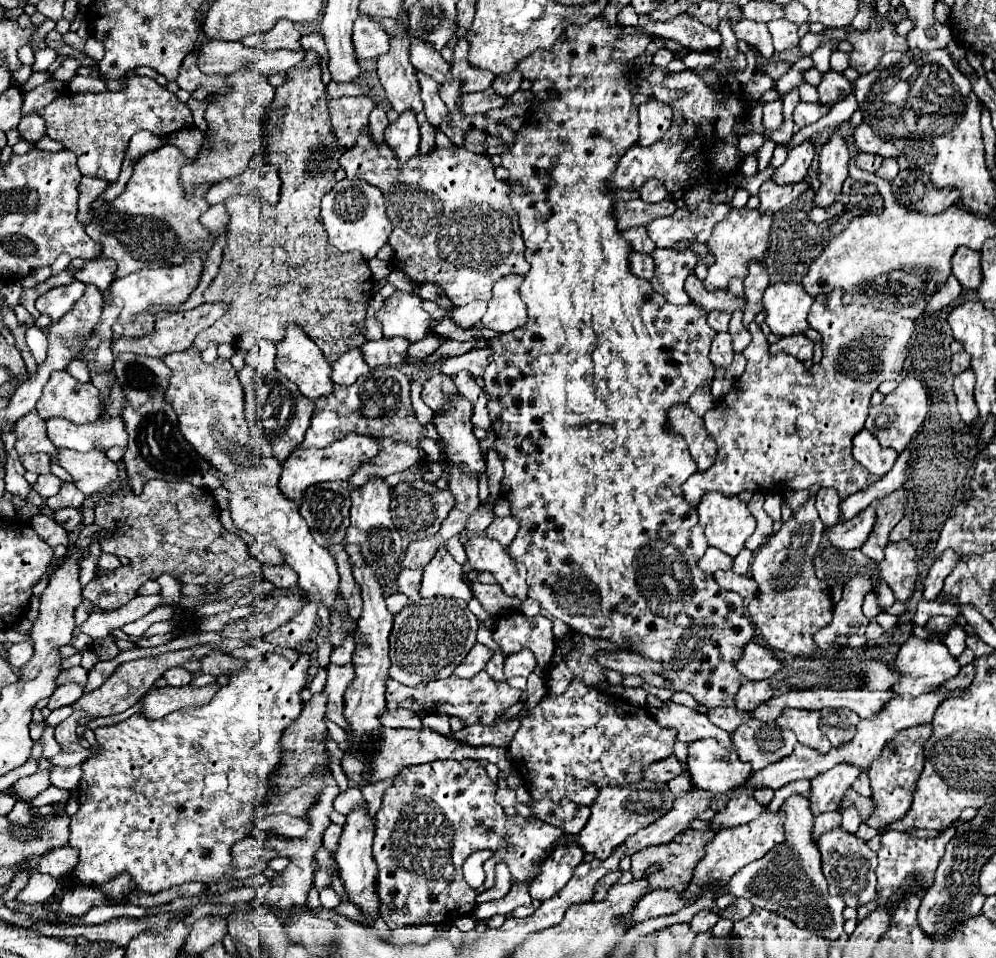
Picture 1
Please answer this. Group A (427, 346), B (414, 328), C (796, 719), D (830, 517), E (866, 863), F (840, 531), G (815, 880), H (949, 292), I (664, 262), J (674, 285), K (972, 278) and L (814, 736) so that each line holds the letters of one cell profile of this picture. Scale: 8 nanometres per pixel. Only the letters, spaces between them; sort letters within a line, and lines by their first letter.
A
B
C L
D
E
F
G
H
I J
K

